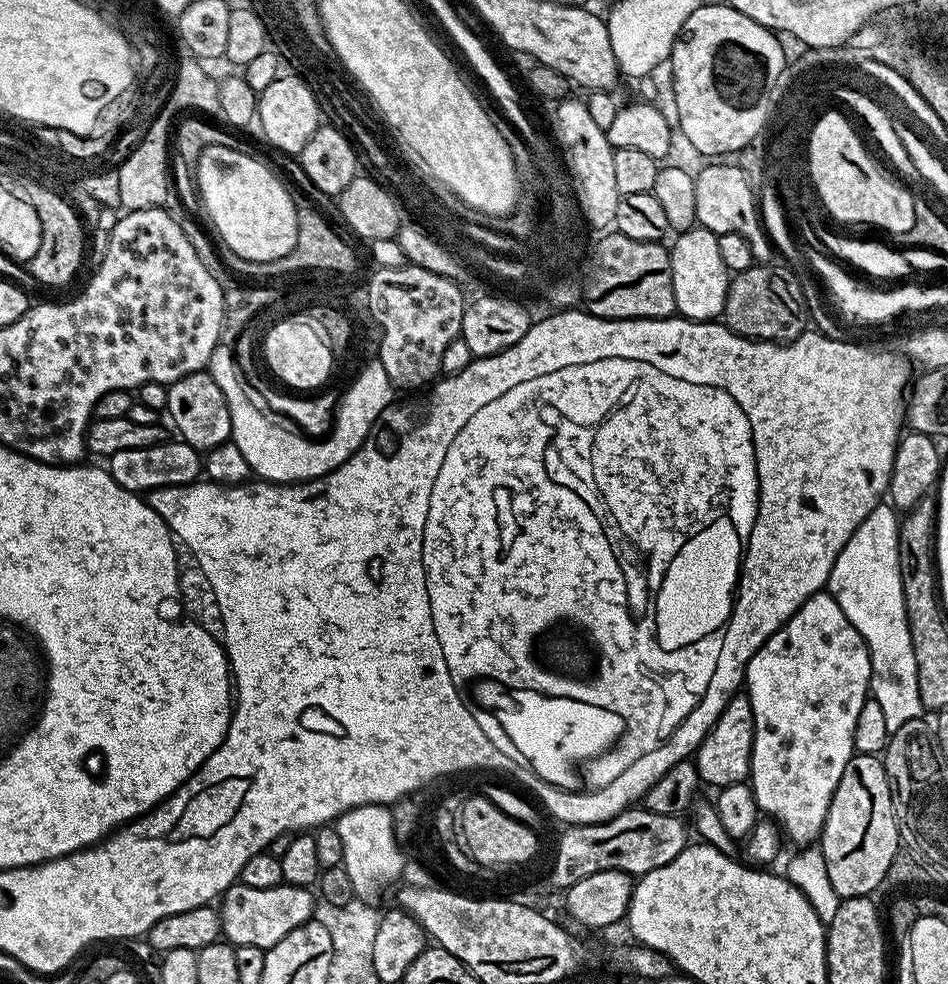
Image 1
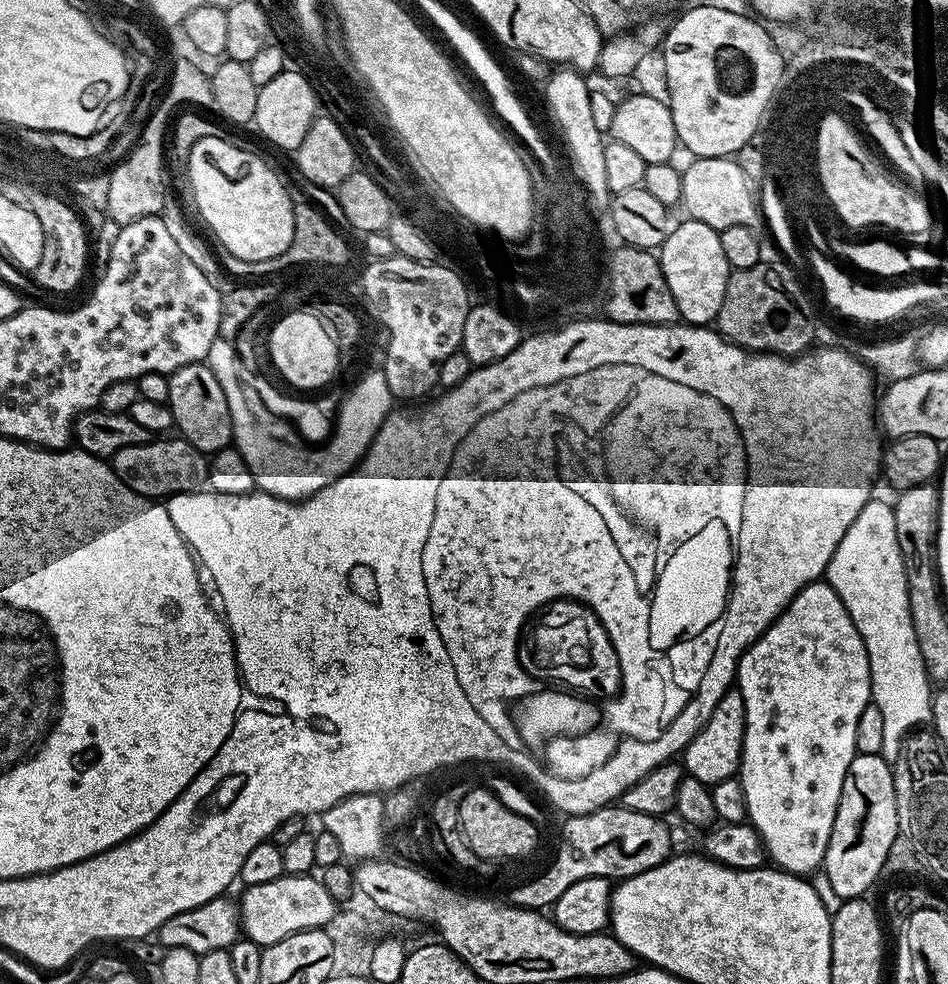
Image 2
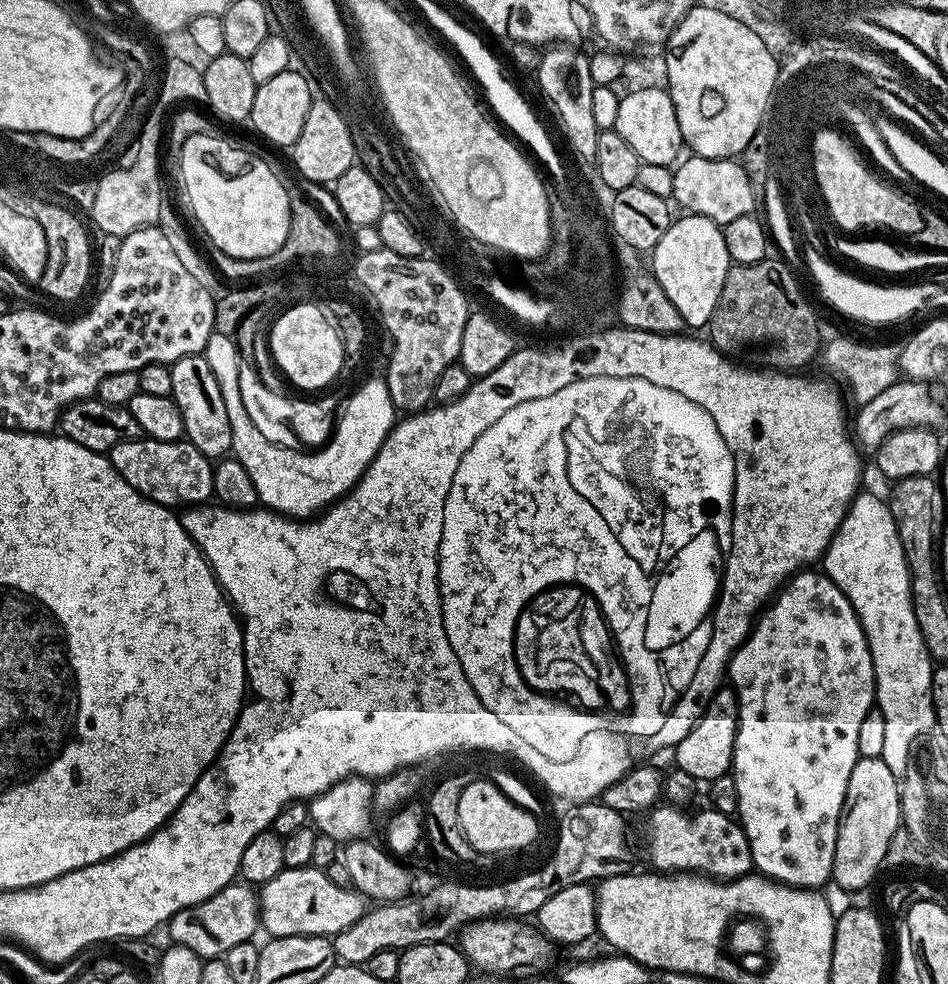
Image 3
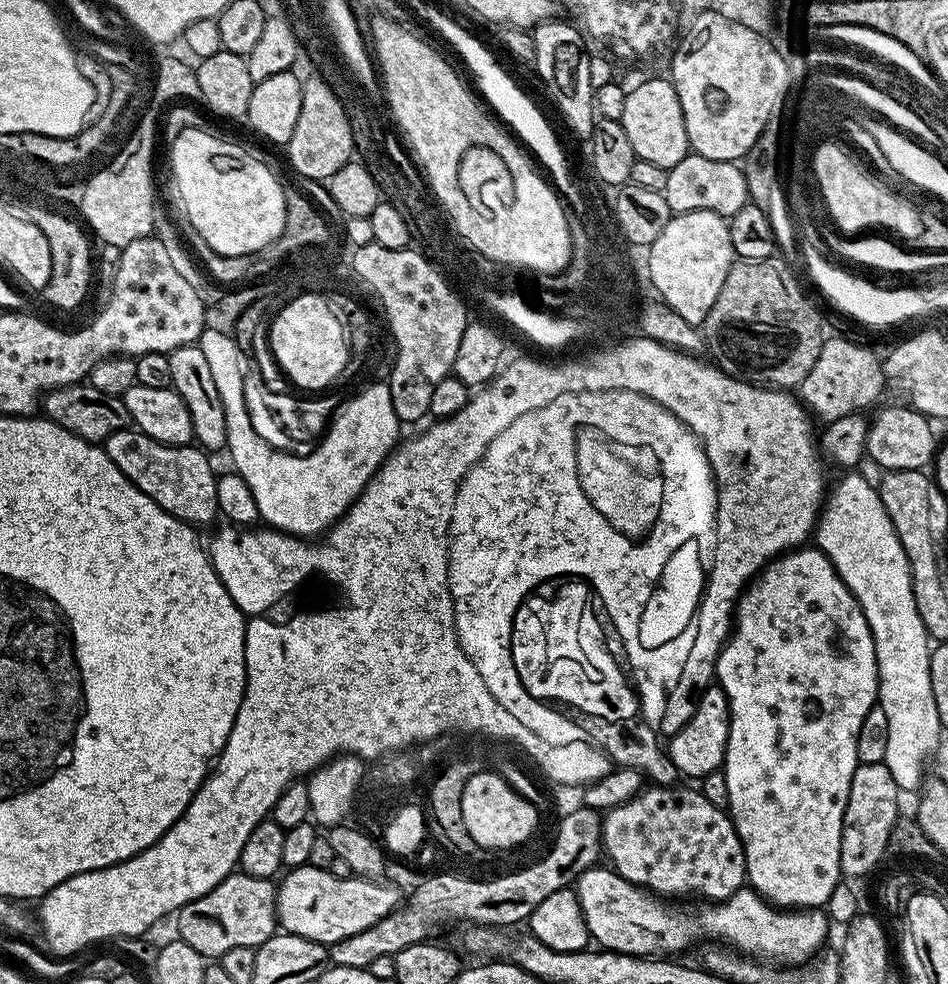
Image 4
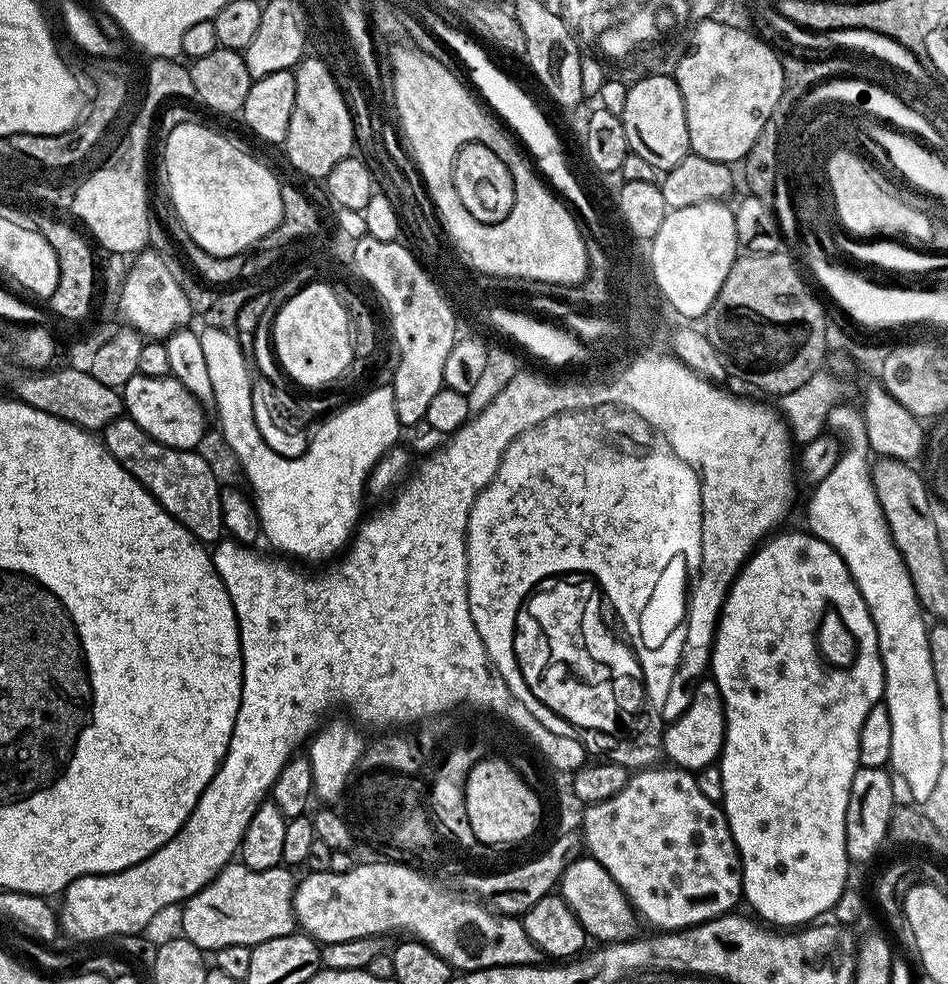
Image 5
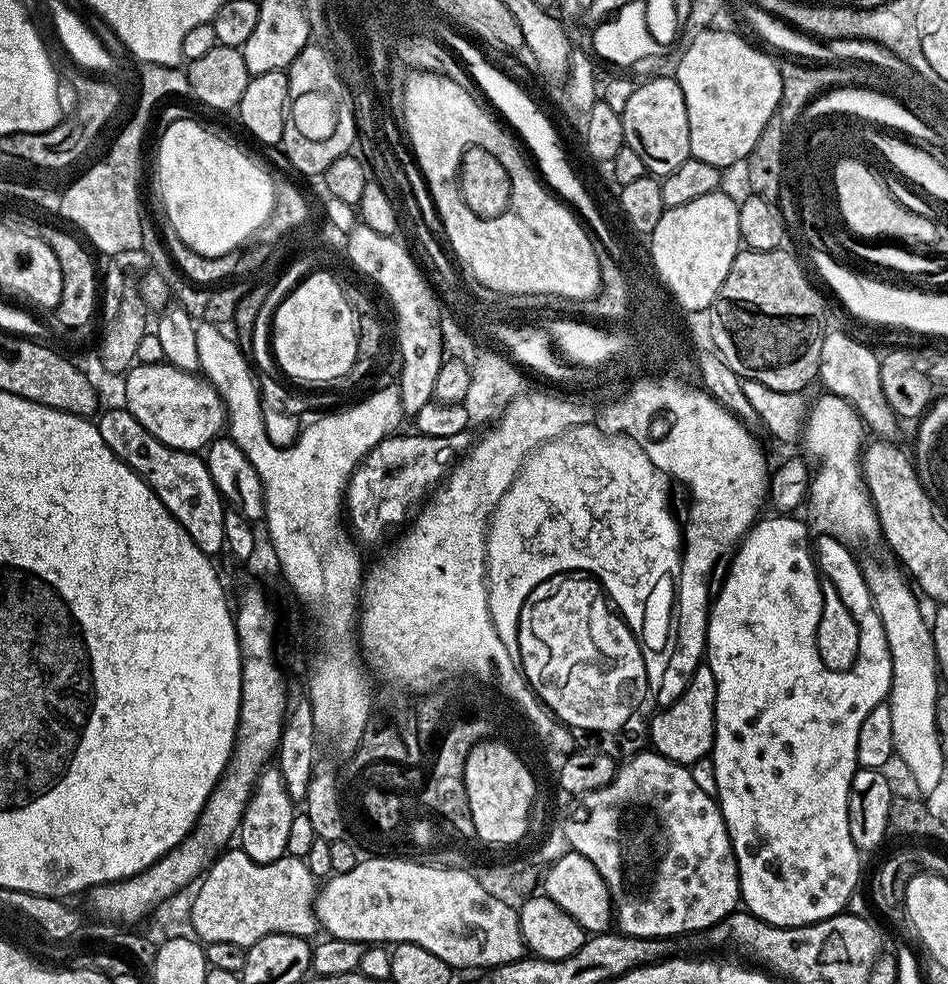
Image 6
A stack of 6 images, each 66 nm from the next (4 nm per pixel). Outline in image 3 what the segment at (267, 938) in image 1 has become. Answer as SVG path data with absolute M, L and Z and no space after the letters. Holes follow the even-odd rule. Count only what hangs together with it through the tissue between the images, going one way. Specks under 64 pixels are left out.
M284 867L270 882L266 882L258 892L258 907L263 931L268 931L269 937L278 936L336 936L346 926L354 926L364 916L366 911L365 897L352 888L339 888L330 882L327 871L314 867L286 868Z

